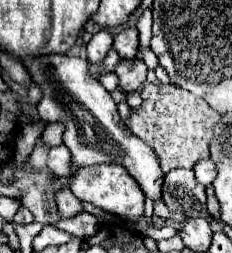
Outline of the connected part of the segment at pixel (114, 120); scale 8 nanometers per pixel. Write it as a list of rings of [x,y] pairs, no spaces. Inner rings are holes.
[[[49,54],[23,60],[23,64],[29,70],[33,82],[39,84],[43,90],[43,98],[37,106],[41,120],[63,120],[67,124],[63,144],[71,150],[75,158],[75,170],[91,164],[121,164],[127,172],[131,172],[131,178],[135,178],[143,194],[151,198],[153,204],[159,202],[165,174],[161,172],[153,148],[129,132],[129,128],[119,118],[117,106],[109,92],[97,80],[89,78],[87,60],[63,54]]]

